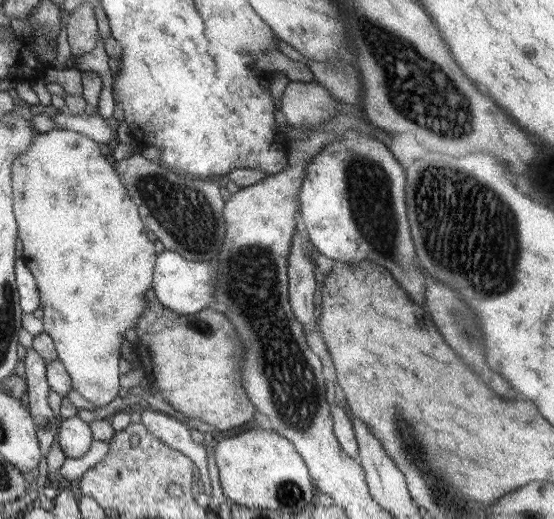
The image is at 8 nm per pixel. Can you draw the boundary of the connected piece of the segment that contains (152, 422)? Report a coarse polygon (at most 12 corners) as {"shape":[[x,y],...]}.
{"shape":[[146,406],[140,423],[168,448],[194,463],[210,495],[210,441],[192,441],[186,421]]}

